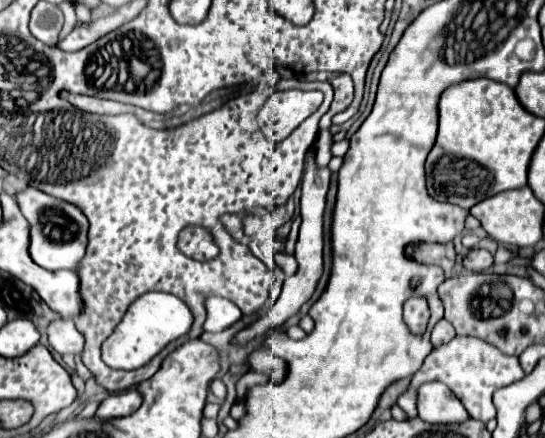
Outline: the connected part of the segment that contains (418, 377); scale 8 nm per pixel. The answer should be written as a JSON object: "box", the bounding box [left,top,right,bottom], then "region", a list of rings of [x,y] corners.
{"box":[398,336,526,422],"region":[[[456,336],[448,344],[442,344],[442,346],[434,348],[426,356],[422,368],[414,374],[410,388],[398,398],[398,406],[406,412],[408,418],[414,418],[418,414],[416,412],[418,384],[440,380],[466,406],[470,418],[480,420],[480,422],[488,422],[488,420],[492,420],[496,416],[496,410],[494,410],[494,404],[492,404],[492,394],[502,386],[508,386],[512,382],[522,380],[524,376],[526,374],[524,374],[520,362],[518,362],[518,358],[498,352],[498,348],[494,348],[492,344],[488,344],[488,342],[484,342],[484,340],[476,338],[476,336]]]}

